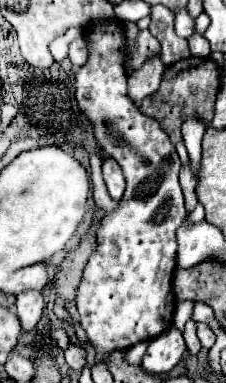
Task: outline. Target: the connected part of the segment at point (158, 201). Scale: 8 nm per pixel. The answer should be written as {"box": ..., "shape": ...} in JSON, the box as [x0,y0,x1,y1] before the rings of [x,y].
{"box":[76,22,186,364],"shape":[[[96,22],[88,26],[86,38],[90,44],[88,62],[76,72],[76,100],[80,110],[90,120],[94,128],[94,138],[98,146],[112,156],[126,178],[126,192],[120,200],[116,212],[106,214],[98,230],[98,248],[90,256],[84,270],[84,280],[78,290],[76,308],[80,312],[80,324],[96,348],[96,364],[102,362],[104,354],[116,348],[130,348],[142,340],[152,340],[160,336],[172,324],[172,312],[176,306],[172,294],[172,276],[176,268],[176,230],[186,216],[184,196],[178,184],[180,158],[174,144],[162,130],[160,122],[142,114],[140,108],[126,96],[126,38],[120,22]]]}

